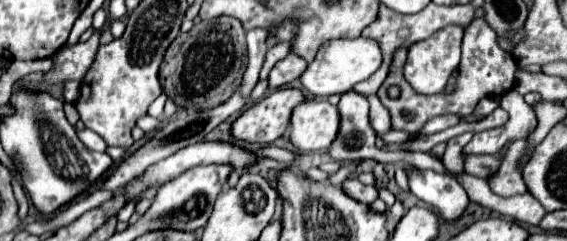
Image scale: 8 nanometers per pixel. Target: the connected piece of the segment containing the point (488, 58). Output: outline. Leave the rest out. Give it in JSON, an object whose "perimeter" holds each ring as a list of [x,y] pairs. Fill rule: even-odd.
{"perimeter":[[[476,19],[474,23],[470,23],[464,31],[464,39],[462,39],[462,61],[460,61],[460,77],[458,83],[454,87],[454,91],[450,95],[416,95],[412,91],[412,87],[408,87],[406,79],[402,77],[402,65],[406,59],[406,51],[398,51],[394,55],[394,63],[392,63],[392,75],[388,75],[386,83],[380,87],[378,97],[384,103],[384,107],[390,111],[392,115],[392,125],[394,129],[400,131],[408,131],[408,133],[416,133],[426,121],[428,117],[436,117],[440,113],[456,113],[456,115],[470,115],[474,111],[474,105],[484,97],[484,95],[504,95],[506,91],[512,89],[514,85],[514,71],[516,71],[516,61],[510,53],[506,53],[496,39],[496,33],[488,27],[488,23],[484,23],[482,19]],[[396,85],[400,89],[400,95],[396,99],[392,99],[388,95],[388,89]]]}

